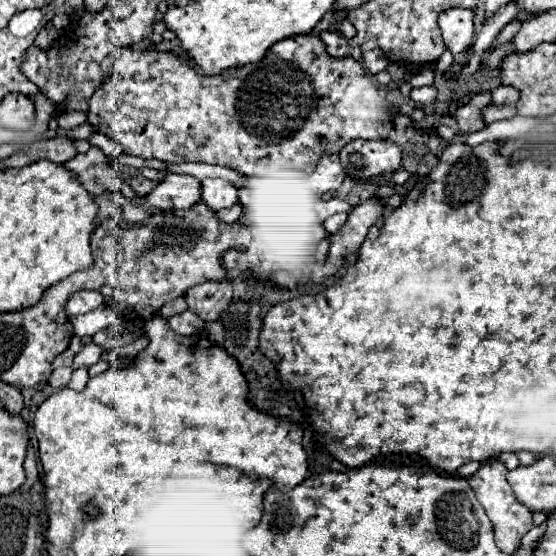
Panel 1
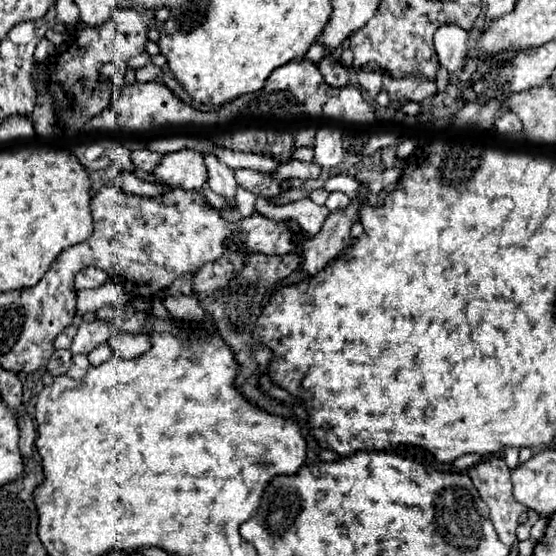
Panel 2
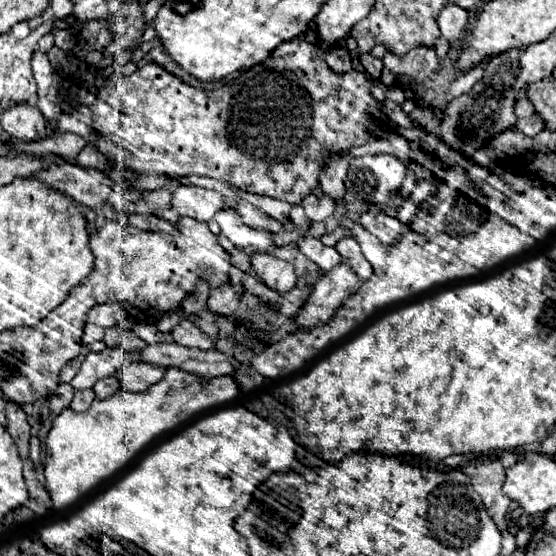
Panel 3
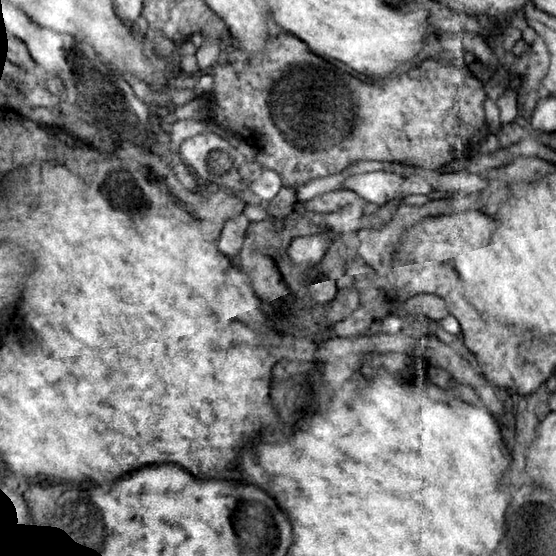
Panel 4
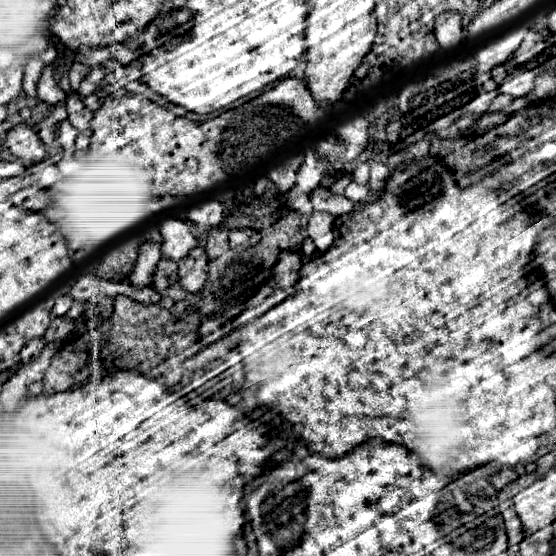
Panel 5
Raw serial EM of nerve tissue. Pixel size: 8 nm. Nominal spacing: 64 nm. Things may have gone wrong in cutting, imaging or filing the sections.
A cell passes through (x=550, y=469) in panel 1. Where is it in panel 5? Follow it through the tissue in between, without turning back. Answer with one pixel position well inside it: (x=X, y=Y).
(x=546, y=501)

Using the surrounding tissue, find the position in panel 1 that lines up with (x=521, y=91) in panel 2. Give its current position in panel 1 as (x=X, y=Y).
(x=523, y=63)

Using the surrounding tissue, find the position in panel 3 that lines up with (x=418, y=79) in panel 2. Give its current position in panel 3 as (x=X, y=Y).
(x=423, y=62)

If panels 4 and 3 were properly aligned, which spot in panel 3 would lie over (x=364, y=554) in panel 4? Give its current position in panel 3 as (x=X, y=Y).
(x=163, y=533)

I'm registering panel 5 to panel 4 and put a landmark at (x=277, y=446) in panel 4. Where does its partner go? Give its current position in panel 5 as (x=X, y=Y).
(x=261, y=421)

